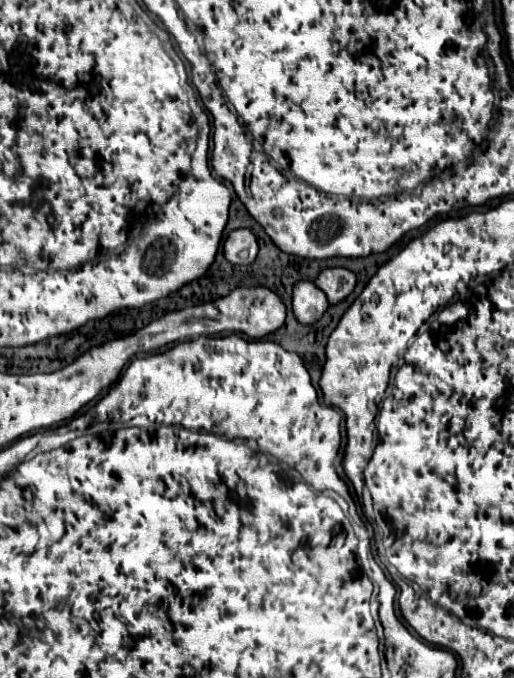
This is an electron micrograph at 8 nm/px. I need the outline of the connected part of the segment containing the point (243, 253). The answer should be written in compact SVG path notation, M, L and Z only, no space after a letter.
M249 229L231 231L225 239L225 257L233 265L251 265L259 253L255 235Z

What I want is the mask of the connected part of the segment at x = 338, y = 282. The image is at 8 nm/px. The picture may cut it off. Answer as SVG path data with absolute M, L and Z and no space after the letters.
M329 267L323 269L319 273L319 277L315 279L317 287L325 291L327 299L331 305L339 303L341 299L345 299L353 289L355 289L355 273L345 269L345 267Z

